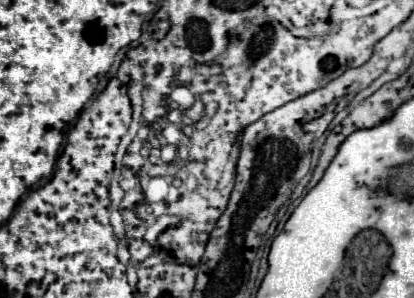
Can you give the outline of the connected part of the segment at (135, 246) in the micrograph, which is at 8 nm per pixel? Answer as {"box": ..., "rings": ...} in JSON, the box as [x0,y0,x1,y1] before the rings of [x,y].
{"box":[129,236,151,263],"rings":[[[137,236],[129,243],[129,251],[131,253],[131,261],[137,263],[148,257],[151,252],[151,247],[141,238],[141,236]]]}

